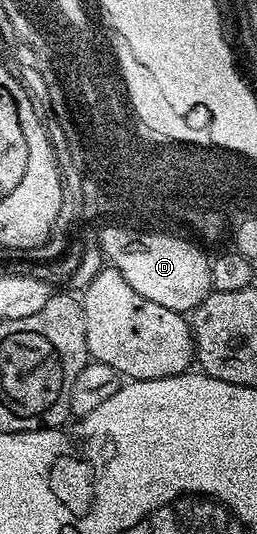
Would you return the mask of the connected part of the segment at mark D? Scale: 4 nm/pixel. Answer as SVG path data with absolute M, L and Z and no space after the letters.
M109 224L101 229L98 242L107 264L117 269L122 279L142 295L142 299L150 299L150 303L162 303L162 307L187 314L197 309L213 292L209 254L197 252L192 245L169 237L141 236L134 232L123 234Z

